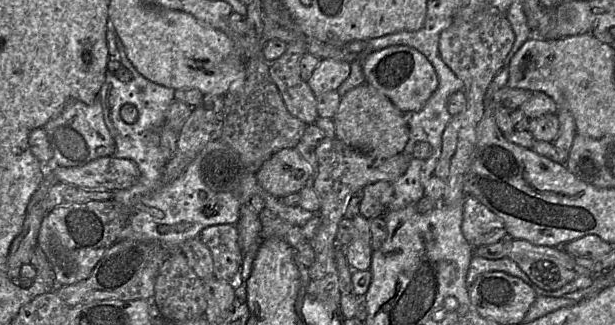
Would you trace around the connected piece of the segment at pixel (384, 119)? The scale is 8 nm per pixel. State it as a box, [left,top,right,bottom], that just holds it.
[333,83,409,159]

